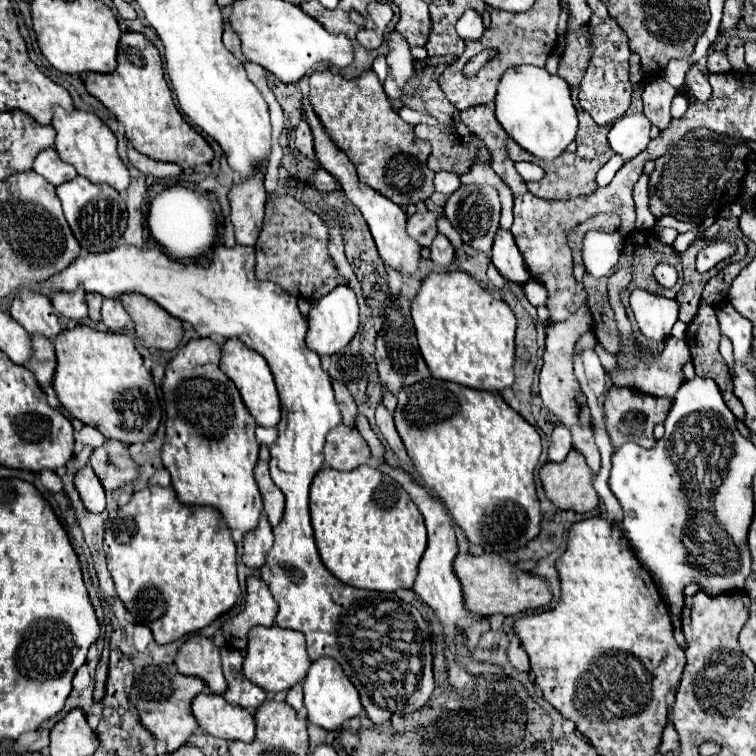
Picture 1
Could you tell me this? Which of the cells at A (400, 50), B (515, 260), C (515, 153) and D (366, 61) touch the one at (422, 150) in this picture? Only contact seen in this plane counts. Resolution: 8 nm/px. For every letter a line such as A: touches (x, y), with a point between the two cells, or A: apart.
A: touches (385, 92)
B: apart
C: apart
D: touches (352, 78)

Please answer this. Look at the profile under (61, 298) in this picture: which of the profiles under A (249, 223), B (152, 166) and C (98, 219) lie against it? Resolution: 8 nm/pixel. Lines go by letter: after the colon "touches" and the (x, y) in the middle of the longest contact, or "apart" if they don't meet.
A: apart
B: apart
C: apart

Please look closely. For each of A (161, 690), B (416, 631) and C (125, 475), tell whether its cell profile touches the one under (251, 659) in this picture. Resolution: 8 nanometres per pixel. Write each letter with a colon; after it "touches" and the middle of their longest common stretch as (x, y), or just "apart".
A: apart
B: touches (301, 633)
C: apart

